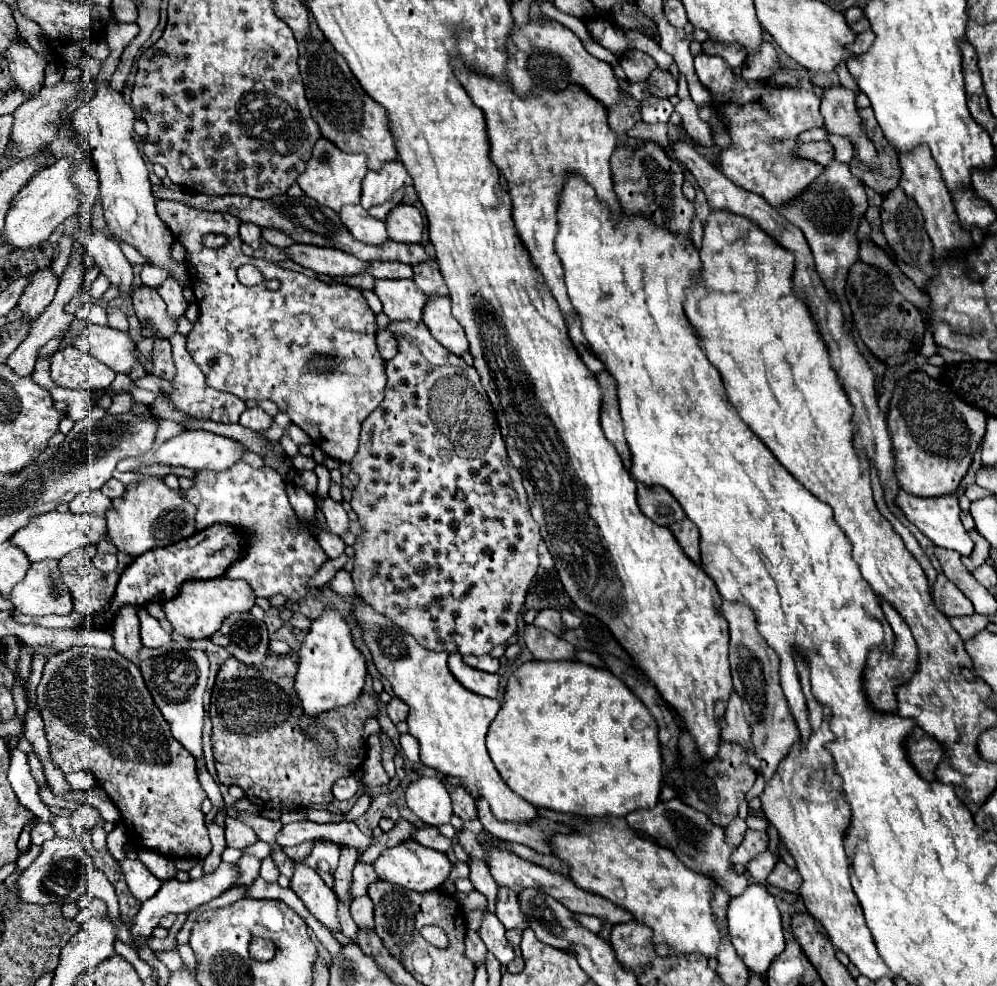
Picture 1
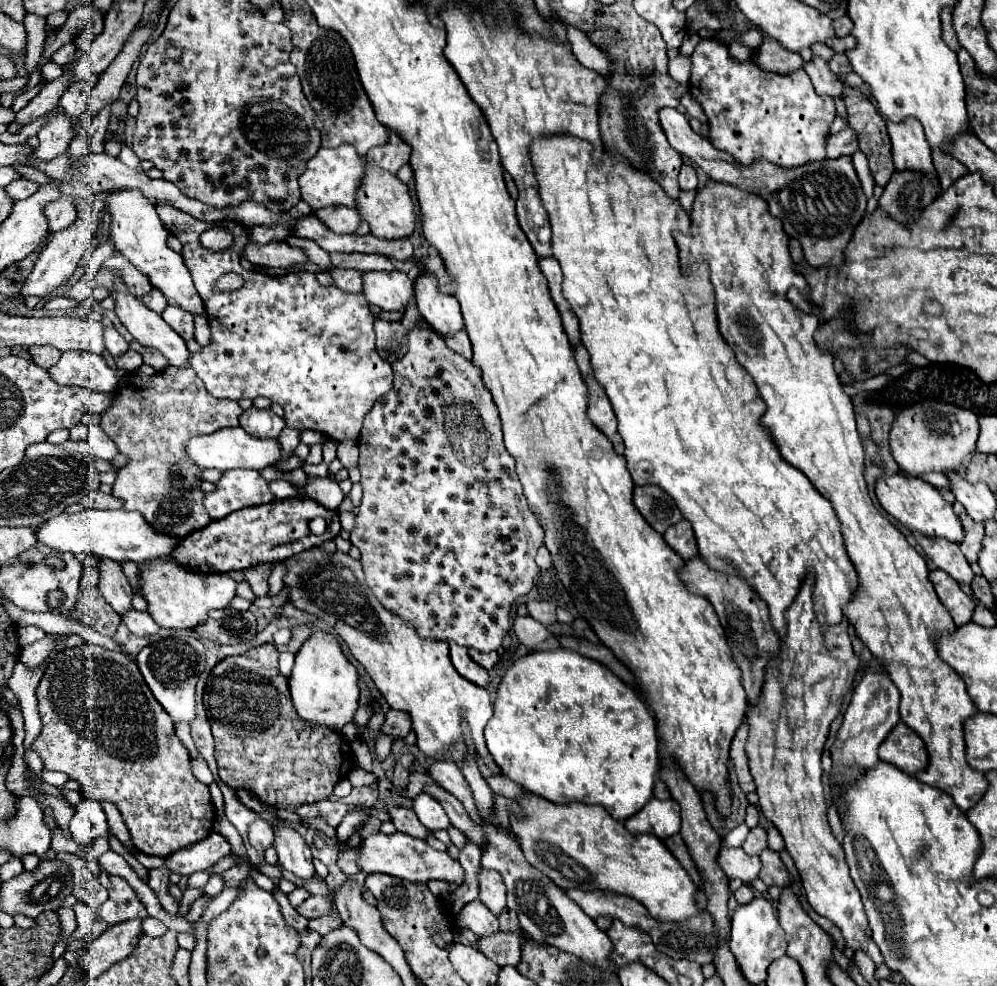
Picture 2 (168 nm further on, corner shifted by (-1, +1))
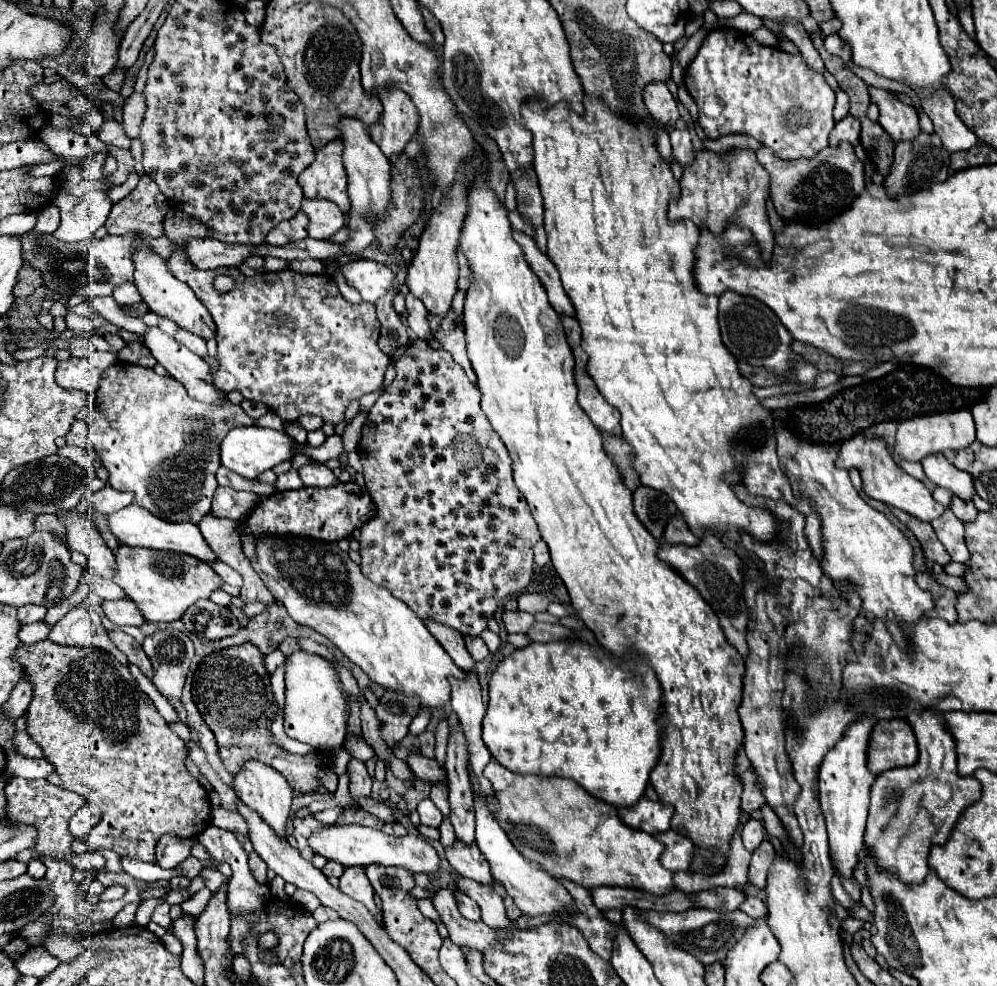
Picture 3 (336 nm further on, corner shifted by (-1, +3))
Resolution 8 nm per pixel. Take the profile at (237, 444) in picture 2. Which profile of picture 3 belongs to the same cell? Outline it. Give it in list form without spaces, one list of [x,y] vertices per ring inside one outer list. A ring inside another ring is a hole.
[[[234,427],[228,431],[228,435],[224,437],[222,445],[220,445],[220,461],[224,467],[228,467],[230,471],[236,471],[242,477],[248,479],[256,479],[260,473],[264,473],[266,469],[272,469],[274,465],[286,461],[294,457],[292,453],[292,439],[286,433],[274,431],[274,429],[266,429],[266,427]]]

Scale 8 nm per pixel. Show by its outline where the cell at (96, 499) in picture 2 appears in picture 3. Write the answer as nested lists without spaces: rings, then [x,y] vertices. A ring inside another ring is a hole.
[[[106,485],[104,489],[92,493],[92,497],[90,497],[90,505],[96,511],[100,511],[100,513],[120,511],[120,509],[128,507],[132,501],[134,501],[134,495],[132,493],[124,493],[124,491],[110,489],[110,485]]]

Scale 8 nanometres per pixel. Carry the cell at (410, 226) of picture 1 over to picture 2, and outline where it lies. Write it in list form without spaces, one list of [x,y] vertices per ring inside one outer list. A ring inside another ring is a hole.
[[[366,161],[362,165],[364,175],[360,181],[360,187],[356,191],[356,209],[360,213],[360,219],[370,225],[370,235],[378,239],[404,239],[410,237],[414,231],[414,205],[408,195],[408,187],[392,173],[380,169],[380,167],[370,167]]]

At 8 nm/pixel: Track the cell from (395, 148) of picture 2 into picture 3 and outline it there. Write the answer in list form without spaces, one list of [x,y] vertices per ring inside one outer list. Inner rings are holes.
[[[396,87],[382,89],[380,101],[384,105],[384,111],[376,127],[372,127],[368,133],[386,157],[394,157],[404,151],[406,143],[416,133],[418,113],[410,97]]]

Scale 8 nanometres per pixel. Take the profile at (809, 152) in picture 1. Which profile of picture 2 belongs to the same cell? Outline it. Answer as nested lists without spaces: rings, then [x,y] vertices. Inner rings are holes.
[[[850,127],[842,129],[836,135],[830,135],[828,143],[826,143],[826,153],[830,159],[842,157],[842,155],[852,155],[856,149],[858,149],[858,137]]]

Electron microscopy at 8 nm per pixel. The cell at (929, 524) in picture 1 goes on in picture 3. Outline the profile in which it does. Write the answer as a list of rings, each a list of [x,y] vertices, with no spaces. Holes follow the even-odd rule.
[[[856,435],[856,437],[848,439],[848,441],[844,441],[836,465],[844,467],[844,469],[858,467],[860,475],[862,475],[862,485],[864,485],[864,491],[866,491],[868,497],[878,499],[878,501],[882,501],[886,505],[898,507],[898,509],[910,513],[912,517],[916,517],[916,519],[920,519],[924,523],[932,523],[934,519],[938,519],[944,513],[944,507],[934,501],[934,497],[926,489],[926,485],[922,481],[914,479],[912,475],[908,475],[904,469],[900,469],[894,463],[894,459],[890,457],[890,453],[886,449],[886,443],[882,439],[872,439],[870,441],[870,439],[862,437],[862,435]]]

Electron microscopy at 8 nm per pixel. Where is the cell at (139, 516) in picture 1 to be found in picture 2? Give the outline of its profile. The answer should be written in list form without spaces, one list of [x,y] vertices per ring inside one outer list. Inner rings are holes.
[[[166,367],[164,371],[146,377],[138,373],[126,373],[112,393],[112,405],[100,415],[102,431],[116,443],[118,453],[128,457],[128,463],[118,471],[116,481],[112,485],[112,495],[124,499],[124,509],[140,511],[144,519],[164,535],[182,537],[190,535],[202,527],[206,527],[212,519],[204,509],[204,493],[200,489],[200,473],[202,469],[192,463],[186,455],[186,443],[196,435],[208,435],[222,427],[238,425],[242,409],[238,401],[216,399],[208,395],[204,383],[200,383],[198,375],[194,375],[192,367],[188,371],[176,371],[176,367]]]

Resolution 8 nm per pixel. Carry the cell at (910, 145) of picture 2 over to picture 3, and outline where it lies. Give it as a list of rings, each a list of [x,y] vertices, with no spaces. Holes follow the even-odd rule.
[[[870,87],[870,97],[880,107],[880,119],[878,123],[884,127],[884,131],[892,137],[894,143],[916,139],[922,129],[918,125],[918,113],[912,105],[900,103],[898,99],[890,97],[888,91]]]

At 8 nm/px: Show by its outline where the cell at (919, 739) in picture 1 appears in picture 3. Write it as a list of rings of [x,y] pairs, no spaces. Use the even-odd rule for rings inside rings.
[[[882,719],[876,723],[868,745],[868,767],[872,773],[884,773],[894,767],[906,767],[918,761],[918,741],[904,719]]]

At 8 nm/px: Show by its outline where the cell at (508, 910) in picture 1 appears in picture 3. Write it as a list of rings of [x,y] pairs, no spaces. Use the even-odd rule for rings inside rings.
[[[456,841],[454,847],[446,851],[446,859],[460,875],[478,881],[480,885],[494,887],[494,877],[490,873],[488,861],[484,859],[484,855],[476,847],[476,843],[464,845],[462,841]]]

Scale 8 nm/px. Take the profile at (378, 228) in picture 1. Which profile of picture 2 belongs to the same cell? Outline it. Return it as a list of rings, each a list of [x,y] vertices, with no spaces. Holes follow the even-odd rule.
[[[324,207],[314,211],[314,215],[334,233],[354,233],[360,225],[358,211],[348,207]]]

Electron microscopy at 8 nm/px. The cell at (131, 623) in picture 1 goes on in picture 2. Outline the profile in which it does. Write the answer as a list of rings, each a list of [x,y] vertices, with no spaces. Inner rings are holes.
[[[102,557],[98,563],[98,571],[100,571],[100,581],[98,581],[98,591],[100,595],[110,603],[110,607],[116,613],[124,613],[130,611],[130,599],[132,599],[132,587],[126,579],[126,575],[122,573],[122,567],[118,561],[106,559]]]

